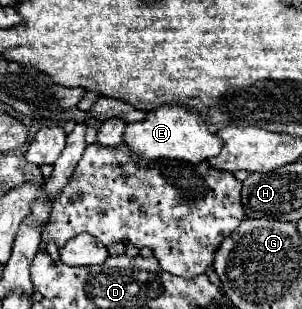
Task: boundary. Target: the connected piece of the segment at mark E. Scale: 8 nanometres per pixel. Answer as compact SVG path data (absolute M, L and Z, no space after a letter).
M165 105L157 111L149 111L143 121L131 123L125 129L123 143L135 151L135 155L141 155L145 159L179 159L187 163L201 163L221 151L221 139L207 131L207 123L195 115L189 113L185 107L177 105Z

